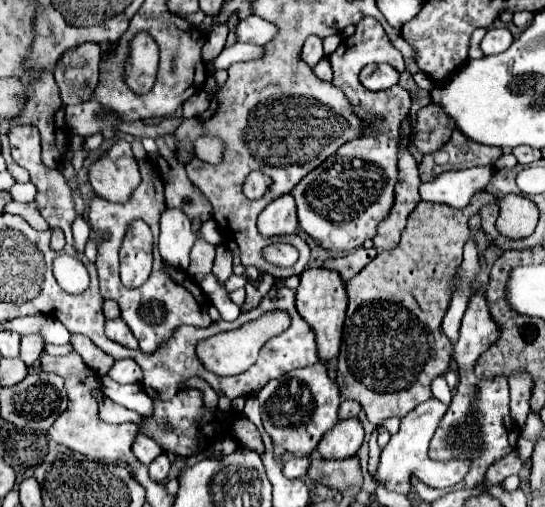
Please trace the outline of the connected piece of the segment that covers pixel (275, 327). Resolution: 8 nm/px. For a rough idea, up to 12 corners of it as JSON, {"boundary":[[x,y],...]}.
{"boundary":[[278,310],[196,346],[218,376],[248,370],[291,319]]}

